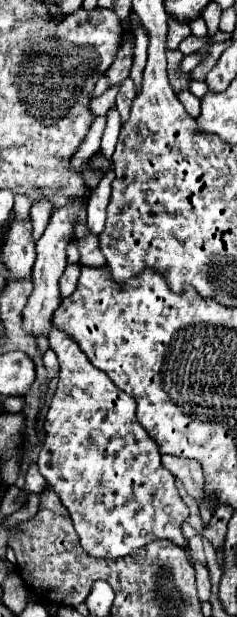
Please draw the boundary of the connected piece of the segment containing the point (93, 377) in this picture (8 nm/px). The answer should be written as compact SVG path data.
M54 323L48 337L60 361L60 377L44 421L46 443L40 451L38 469L66 505L74 529L80 535L80 545L88 555L102 559L126 557L156 539L170 539L186 549L188 539L182 535L180 525L188 517L188 507L178 495L174 475L160 461L162 453L158 443L148 437L136 419L136 401L118 389L106 373L96 369L86 353L78 349L78 343L66 337Z

